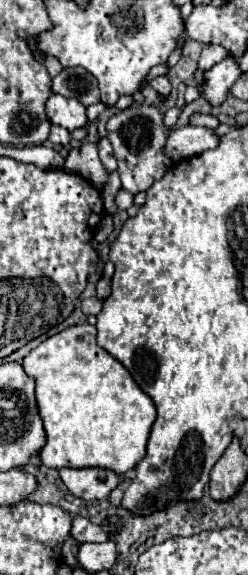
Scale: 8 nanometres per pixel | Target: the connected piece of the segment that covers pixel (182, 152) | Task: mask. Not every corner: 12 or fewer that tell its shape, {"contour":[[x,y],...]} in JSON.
{"contour":[[211,128],[169,130],[165,154],[177,162],[209,148],[221,136]]}

